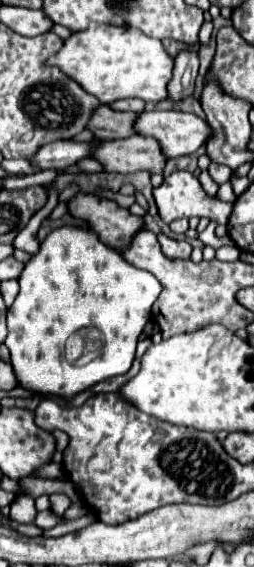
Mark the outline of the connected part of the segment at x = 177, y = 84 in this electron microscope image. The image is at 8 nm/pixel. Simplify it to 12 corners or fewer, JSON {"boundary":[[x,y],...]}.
{"boundary":[[181,51],[175,57],[167,85],[171,101],[193,95],[197,53]]}

